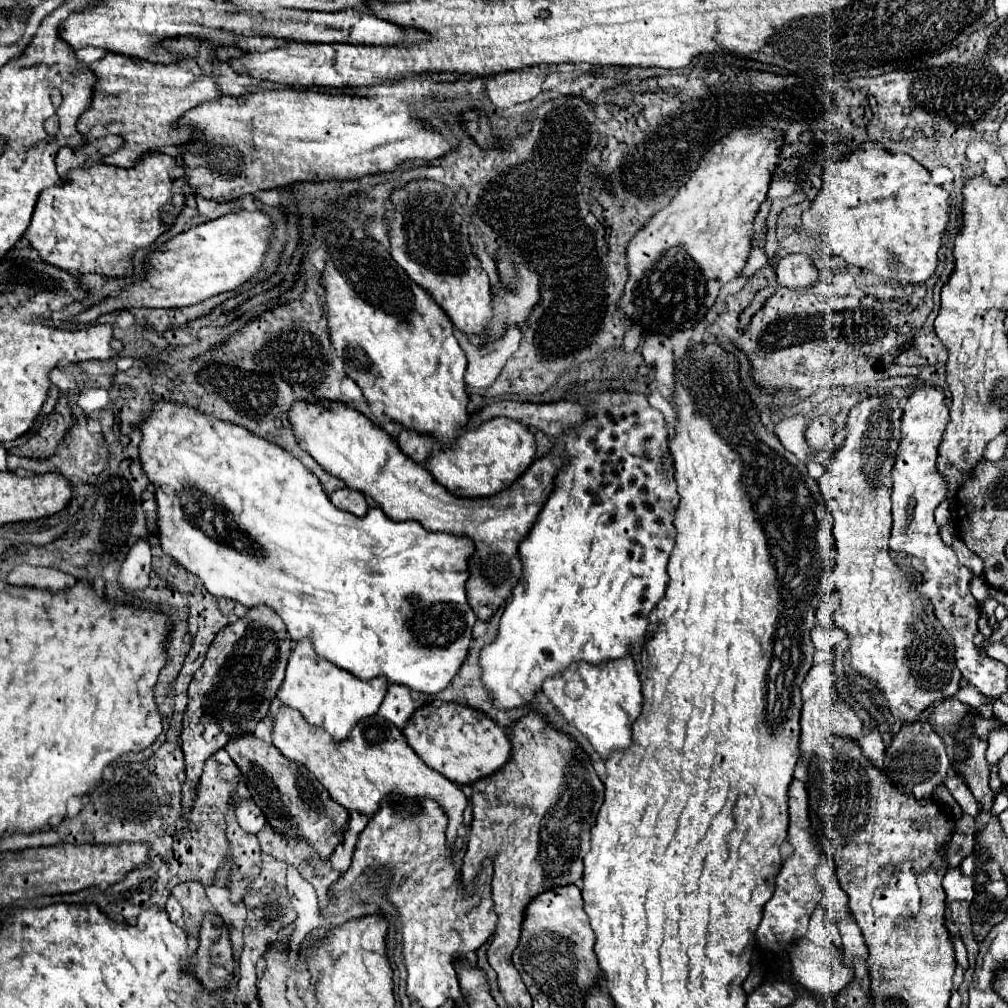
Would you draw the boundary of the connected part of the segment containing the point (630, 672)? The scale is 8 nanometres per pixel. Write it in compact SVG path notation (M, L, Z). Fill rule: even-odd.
M632 655L618 661L608 661L608 665L586 665L586 661L570 665L566 673L546 679L542 691L560 709L564 719L590 739L602 757L608 757L612 749L630 747L632 723L640 715L642 707L640 677Z

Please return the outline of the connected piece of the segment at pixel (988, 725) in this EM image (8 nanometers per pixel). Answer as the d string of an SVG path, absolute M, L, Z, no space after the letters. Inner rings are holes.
M976 713L976 727L974 727L974 731L976 731L976 735L980 737L980 739L986 739L988 737L988 733L994 729L998 725L998 719L984 719L984 717L980 717L978 713Z

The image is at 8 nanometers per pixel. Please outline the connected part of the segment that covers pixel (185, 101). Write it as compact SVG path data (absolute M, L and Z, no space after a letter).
M184 39L186 45L172 41L170 49L186 53L180 63L154 65L120 53L108 53L100 61L94 61L88 69L94 73L96 83L92 91L92 105L78 119L78 131L88 137L120 135L124 145L102 157L102 163L132 167L136 161L162 145L182 145L194 135L188 127L176 127L174 123L192 107L220 97L216 83L208 75L200 75L200 65L218 65L216 53L210 43L198 43L196 39Z

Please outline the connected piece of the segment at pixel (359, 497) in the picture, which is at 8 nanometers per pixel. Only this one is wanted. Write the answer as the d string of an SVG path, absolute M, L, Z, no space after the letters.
M338 489L330 495L330 501L338 507L338 509L344 509L344 511L350 511L358 517L364 517L366 511L368 511L368 503L364 499L364 495L360 491L354 491L354 489Z

